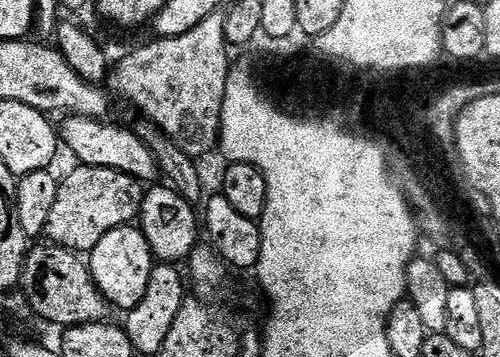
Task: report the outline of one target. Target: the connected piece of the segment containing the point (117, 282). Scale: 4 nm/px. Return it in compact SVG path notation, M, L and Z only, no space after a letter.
M132 224L114 228L114 232L106 232L102 240L90 252L90 269L96 287L109 307L129 312L146 296L147 285L150 284L154 271L152 249L146 240L143 229Z

